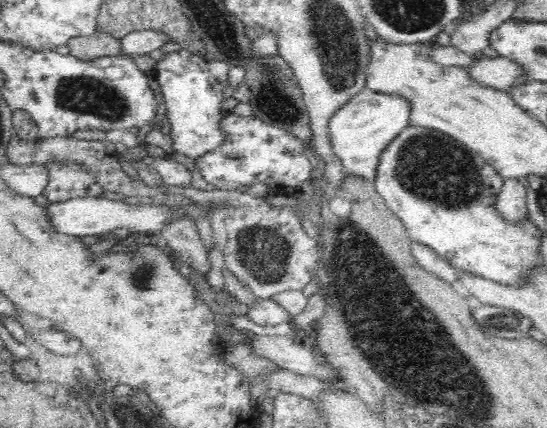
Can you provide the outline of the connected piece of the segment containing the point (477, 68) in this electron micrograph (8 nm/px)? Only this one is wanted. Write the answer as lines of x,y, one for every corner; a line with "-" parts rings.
500,55
497,57
478,56
468,66
468,72
472,74
474,80
504,91
510,91
517,84
516,79
524,75
524,69
520,65

